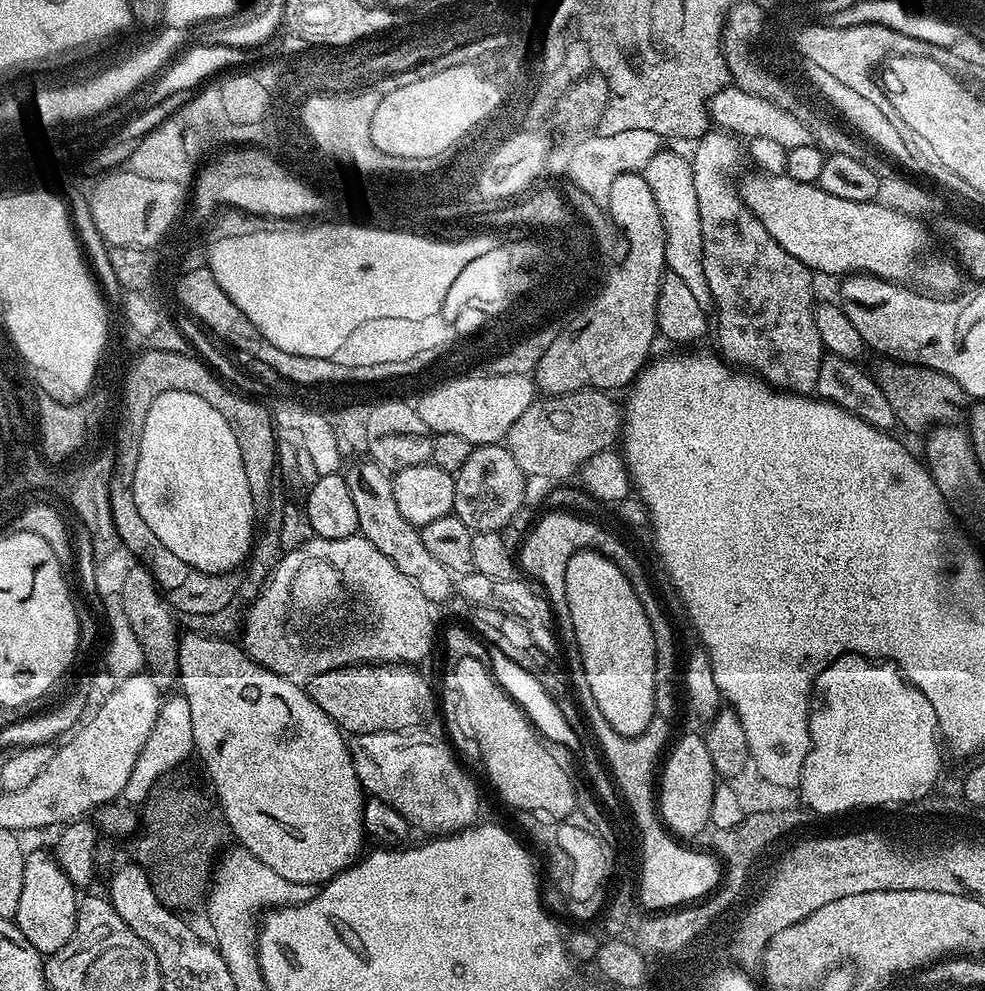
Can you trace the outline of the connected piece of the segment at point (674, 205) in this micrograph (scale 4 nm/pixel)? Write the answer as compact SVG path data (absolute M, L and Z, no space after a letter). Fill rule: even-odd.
M661 150L642 172L650 190L654 194L654 202L662 214L664 223L664 262L668 272L678 274L682 282L694 293L698 306L705 310L713 307L710 286L706 282L706 274L702 270L702 218L698 212L698 194L694 192L694 174L691 163L684 160L676 152Z

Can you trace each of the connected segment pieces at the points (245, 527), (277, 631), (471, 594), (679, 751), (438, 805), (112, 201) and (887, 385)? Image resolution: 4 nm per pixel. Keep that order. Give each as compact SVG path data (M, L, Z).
M171 388L150 402L140 436L138 466L134 466L132 493L134 506L138 506L138 514L142 514L142 522L154 530L155 537L174 554L176 560L203 572L218 574L235 573L236 567L244 559L249 559L257 531L258 510L250 494L250 482L246 482L242 450L238 450L238 438L234 438L230 422L226 422L226 418L222 418L206 398Z
M362 535L351 536L350 538L338 538L337 540L321 540L319 538L313 538L312 540L306 542L304 545L300 545L297 548L289 548L283 553L278 562L278 566L274 571L272 571L267 579L265 579L264 584L260 588L260 593L256 595L256 599L251 601L247 605L248 608L248 621L244 624L244 640L242 639L242 647L249 656L252 657L254 662L258 662L266 670L274 670L274 674L282 674L287 680L295 680L297 682L307 682L313 680L318 674L326 674L326 670L334 670L335 668L348 668L351 664L403 664L405 666L416 666L419 665L419 660L424 660L432 652L432 635L436 632L436 624L432 621L432 610L434 610L433 605L429 603L425 595L422 594L418 586L410 578L402 574L401 570L398 570L389 558L386 558L385 554L382 554L377 547L372 546L370 542L367 541L366 537Z
M473 570L459 577L458 592L472 604L488 604L489 613L501 612L504 616L513 616L514 619L520 620L521 626L528 631L527 639L531 647L539 648L543 655L552 658L555 657L555 652L557 655L561 651L556 619L552 617L552 607L549 606L543 591L537 590L527 579L486 578L486 574L478 574Z
M701 733L686 734L669 749L660 770L658 811L664 825L680 838L696 836L710 824L710 805L718 783L710 752Z
M429 729L407 732L376 731L349 739L355 773L367 793L382 792L410 823L428 836L449 835L471 827L478 816L478 790L454 758L449 746Z
M129 170L109 171L95 183L92 196L87 197L88 209L98 234L111 247L155 249L155 244L171 230L180 207L186 204L186 192L180 184L142 178Z
M880 363L884 364L877 366L874 377L887 401L890 402L890 407L896 415L896 423L900 428L909 428L907 430L909 433L920 434L918 432L923 433L933 426L956 424L959 416L961 419L966 408L966 397L962 386L958 386L954 378L917 364Z

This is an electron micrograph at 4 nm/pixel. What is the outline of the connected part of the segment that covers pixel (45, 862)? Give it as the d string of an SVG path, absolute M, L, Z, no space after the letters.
M29 851L24 861L22 899L18 901L18 914L14 921L22 934L26 934L26 942L41 954L62 950L74 934L77 907L78 890L57 864L55 855L51 851Z

